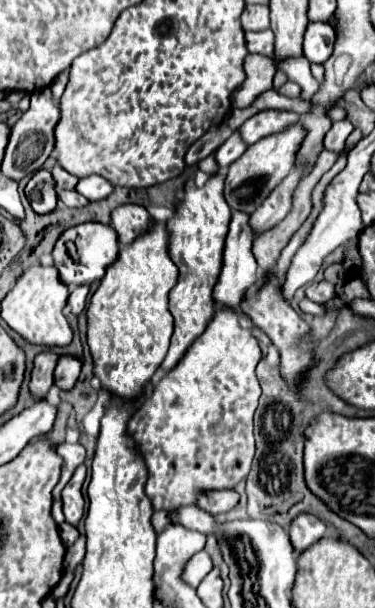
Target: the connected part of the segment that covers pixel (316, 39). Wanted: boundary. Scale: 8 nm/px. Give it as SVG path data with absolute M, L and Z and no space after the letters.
M310 22L304 34L304 56L310 62L322 64L334 48L334 28L330 22Z

